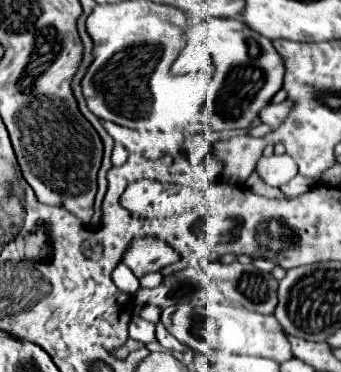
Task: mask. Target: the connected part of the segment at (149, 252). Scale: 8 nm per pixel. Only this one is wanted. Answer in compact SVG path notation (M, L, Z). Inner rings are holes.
M146 237L142 241L136 239L124 255L124 263L134 271L138 279L148 273L156 273L178 259L180 257L178 253L174 253L172 247L154 237Z

